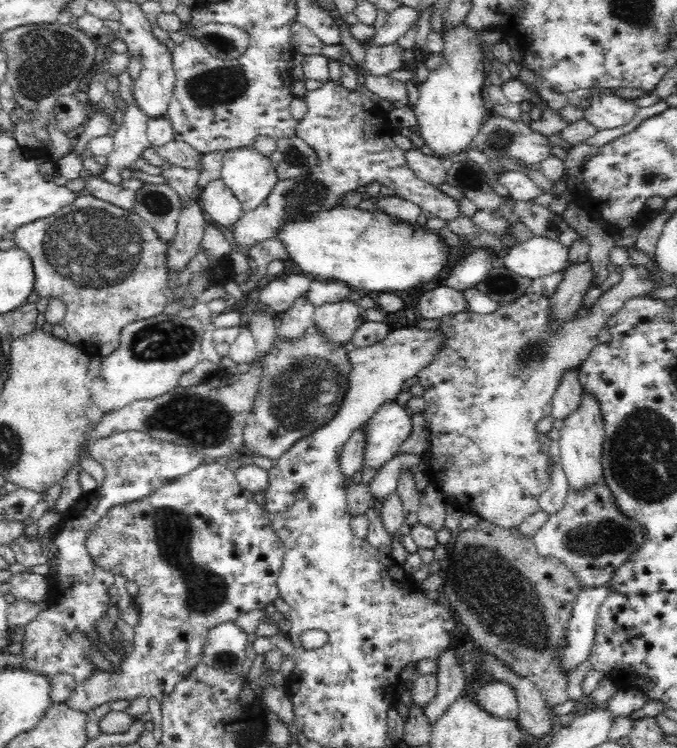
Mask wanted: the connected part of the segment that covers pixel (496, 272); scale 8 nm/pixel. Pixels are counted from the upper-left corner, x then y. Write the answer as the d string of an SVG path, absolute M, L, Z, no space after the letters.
M504 266L492 267L475 287L496 302L509 303L528 292L533 280Z

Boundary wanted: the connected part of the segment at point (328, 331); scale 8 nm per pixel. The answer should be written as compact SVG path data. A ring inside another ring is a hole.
M346 297L335 303L318 305L314 310L313 324L334 345L350 347L360 314L362 308Z

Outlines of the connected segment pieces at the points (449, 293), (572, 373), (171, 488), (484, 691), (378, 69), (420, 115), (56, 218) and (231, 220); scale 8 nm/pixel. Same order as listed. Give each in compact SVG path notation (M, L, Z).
M444 284L423 293L415 308L421 319L438 319L467 310L463 293Z
M579 368L564 372L564 376L562 376L562 380L560 380L560 384L558 384L556 392L554 392L551 415L556 420L570 416L582 402L583 388L578 375Z
M201 463L192 472L164 483L161 488L158 488L158 490L141 500L110 508L108 513L94 525L90 536L87 538L86 546L88 552L99 568L112 572L116 576L122 576L128 582L134 582L138 585L139 591L136 594L136 603L140 607L140 622L134 626L134 644L130 645L125 640L125 655L122 662L112 671L94 670L86 682L78 684L70 692L70 696L65 700L66 706L87 714L92 708L96 708L96 706L98 707L105 702L108 703L111 700L136 700L140 696L146 696L149 699L154 696L160 702L163 696L174 690L175 684L178 681L187 677L187 674L195 664L202 662L201 652L206 644L211 628L222 624L222 622L235 621L243 612L264 609L278 598L279 588L277 587L277 581L282 571L285 550L280 537L278 537L268 520L267 513L263 511L261 506L258 506L254 497L254 493L241 488L241 484L238 484L233 472L227 469L226 466L218 463Z
M489 682L482 688L472 690L472 693L474 701L478 701L491 716L518 722L520 718L518 697L510 683Z
M396 43L386 46L366 45L365 59L362 69L376 76L387 75L392 70L403 66L403 60L408 56Z
M464 22L456 28L444 28L442 34L444 62L436 70L430 70L426 81L420 83L420 97L413 105L423 142L439 159L466 150L484 124L487 110L482 92L488 85L485 69L489 64L488 53L482 50L478 32L464 27Z
M91 194L77 196L76 200L74 200L70 206L60 208L60 210L53 215L20 226L20 228L17 228L14 232L14 238L12 240L16 243L16 247L28 253L32 259L32 265L34 265L33 291L36 292L40 298L58 298L58 300L64 302L68 308L68 315L67 319L62 322L62 326L64 326L67 332L67 338L69 339L69 342L79 346L90 356L102 357L108 356L108 354L114 352L114 350L120 346L120 334L124 326L137 320L144 320L152 318L153 316L158 316L158 314L164 312L164 307L175 299L174 289L168 287L169 270L165 265L167 243L160 240L158 235L156 235L156 231L153 229L152 224L144 220L144 218L134 210L114 206L114 204L110 204L105 200L100 200Z
M222 179L210 180L199 199L208 220L218 226L232 226L241 219L242 203Z

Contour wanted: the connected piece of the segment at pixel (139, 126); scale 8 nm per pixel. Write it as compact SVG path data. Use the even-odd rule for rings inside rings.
M136 100L127 105L125 115L118 120L122 123L115 127L112 152L107 156L103 171L98 175L102 180L118 184L125 179L132 164L142 157L149 144L147 139L147 116L140 111Z

